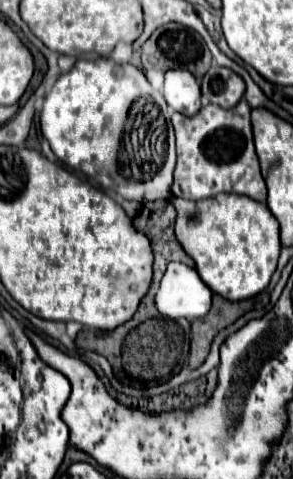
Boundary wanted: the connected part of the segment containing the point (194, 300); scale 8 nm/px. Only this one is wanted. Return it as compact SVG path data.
M169 263L161 279L155 303L157 309L171 317L185 317L189 321L203 317L211 309L211 291L201 281L199 273L185 263Z

